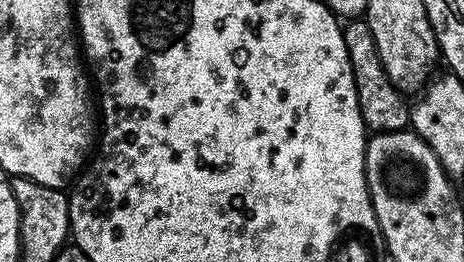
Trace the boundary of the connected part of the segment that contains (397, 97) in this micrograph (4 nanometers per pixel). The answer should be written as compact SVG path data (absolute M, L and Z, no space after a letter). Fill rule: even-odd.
M353 18L342 27L341 33L347 46L347 58L355 78L355 94L366 129L373 134L406 131L410 127L411 104L405 101L408 100L406 93L400 92L391 78L387 78L387 70L383 70L383 58L379 58L379 46L375 46L375 34L371 34L371 26L364 18Z

